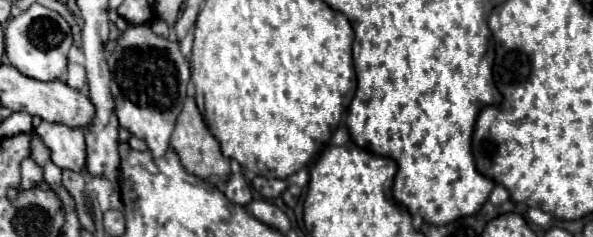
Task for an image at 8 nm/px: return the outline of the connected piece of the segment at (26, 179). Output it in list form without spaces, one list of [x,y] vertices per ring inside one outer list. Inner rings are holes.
[[[24,158],[22,160],[20,170],[22,170],[22,188],[24,190],[28,190],[32,186],[38,186],[44,180],[40,166],[36,166],[36,162],[32,162],[30,158]]]

